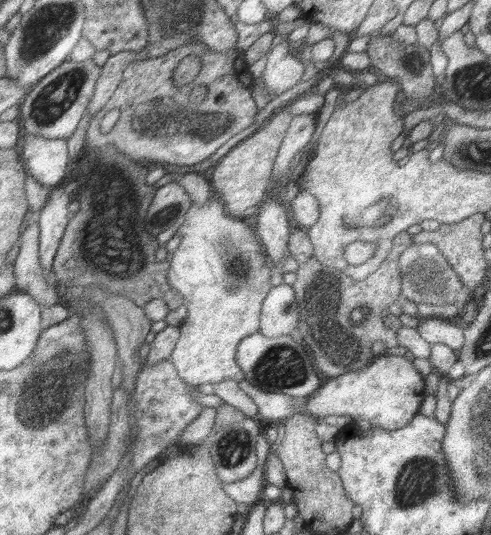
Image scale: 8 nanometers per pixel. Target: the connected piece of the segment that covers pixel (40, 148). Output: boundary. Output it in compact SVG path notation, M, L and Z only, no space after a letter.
M26 136L24 146L18 154L26 168L26 174L44 188L54 188L66 176L66 142L68 140L46 140Z

